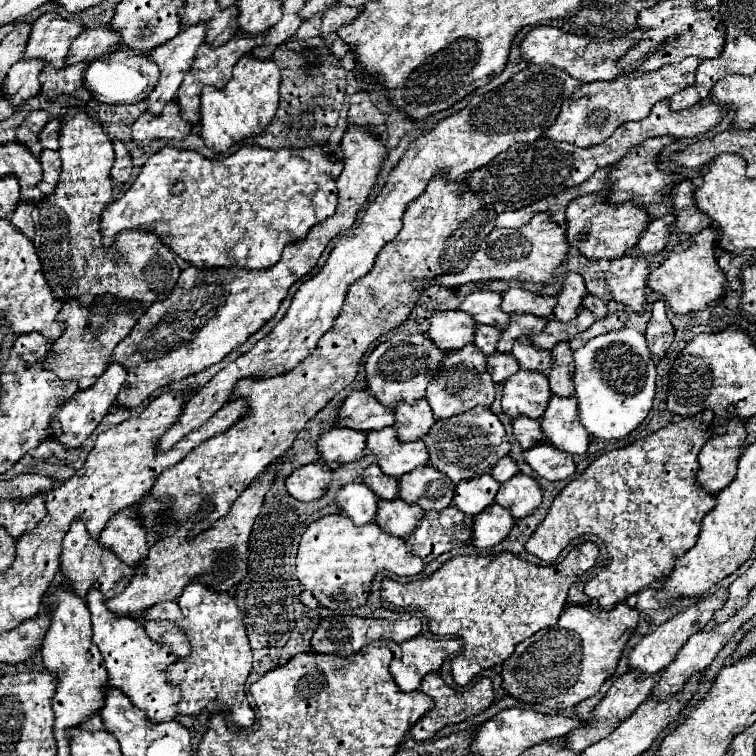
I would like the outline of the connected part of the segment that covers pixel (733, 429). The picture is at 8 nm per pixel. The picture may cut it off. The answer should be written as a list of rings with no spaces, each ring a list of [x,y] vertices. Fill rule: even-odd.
[[[730,422],[726,434],[712,436],[706,446],[700,450],[700,472],[698,482],[712,494],[722,492],[726,488],[738,470],[738,460],[742,456],[746,440],[746,428],[744,422]]]

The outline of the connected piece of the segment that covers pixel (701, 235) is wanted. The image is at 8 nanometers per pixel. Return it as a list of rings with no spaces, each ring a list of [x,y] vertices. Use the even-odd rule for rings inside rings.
[[[710,226],[702,232],[698,232],[694,238],[680,242],[670,256],[666,258],[666,262],[652,270],[650,278],[648,278],[648,288],[662,294],[664,300],[668,302],[668,306],[676,312],[676,314],[690,314],[690,312],[698,312],[698,310],[706,310],[708,306],[712,306],[716,300],[720,300],[726,292],[726,276],[720,270],[716,256],[714,256],[714,242],[718,240],[720,232],[716,226]]]

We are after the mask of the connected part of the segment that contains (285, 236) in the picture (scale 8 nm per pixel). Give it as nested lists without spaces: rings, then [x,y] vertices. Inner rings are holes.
[[[166,146],[148,158],[130,190],[102,212],[102,244],[104,248],[112,248],[120,232],[142,230],[156,234],[162,244],[196,268],[266,270],[280,260],[284,246],[306,238],[312,226],[336,212],[336,178],[342,172],[342,162],[332,164],[332,158],[322,148],[266,150],[260,146],[242,146],[228,158],[208,160],[194,150]]]

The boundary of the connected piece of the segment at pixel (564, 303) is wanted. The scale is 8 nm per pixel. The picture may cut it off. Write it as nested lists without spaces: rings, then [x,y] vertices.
[[[570,272],[564,278],[562,292],[558,294],[558,308],[554,308],[554,316],[562,322],[574,320],[574,316],[578,316],[578,308],[582,308],[582,296],[588,296],[584,278]]]

